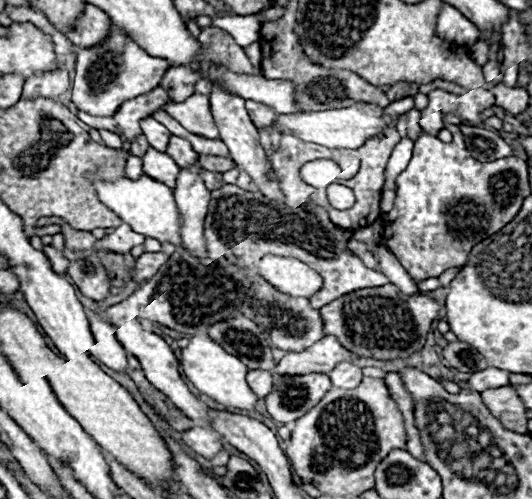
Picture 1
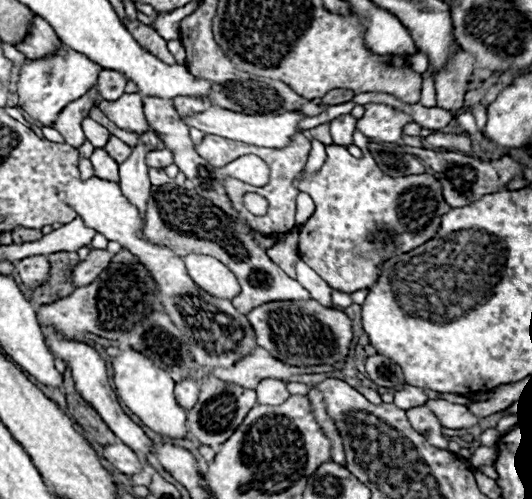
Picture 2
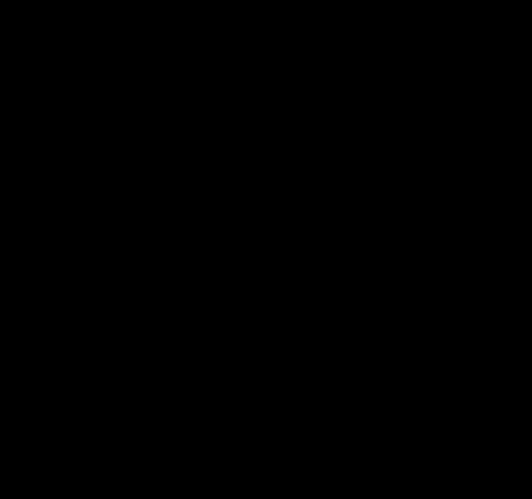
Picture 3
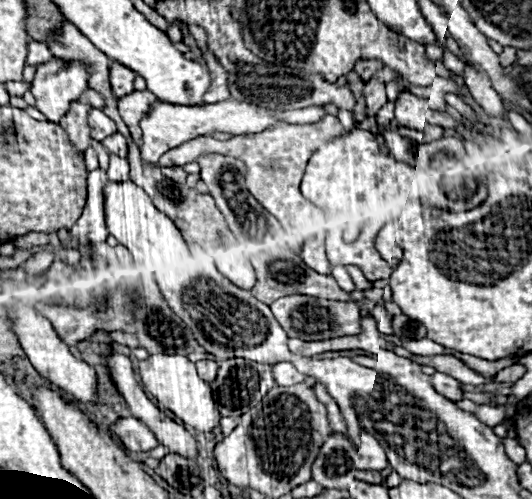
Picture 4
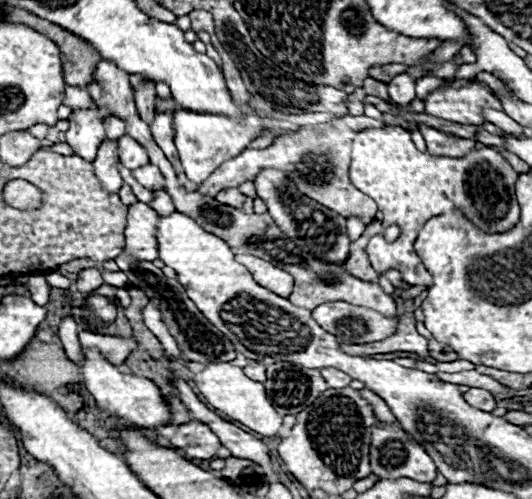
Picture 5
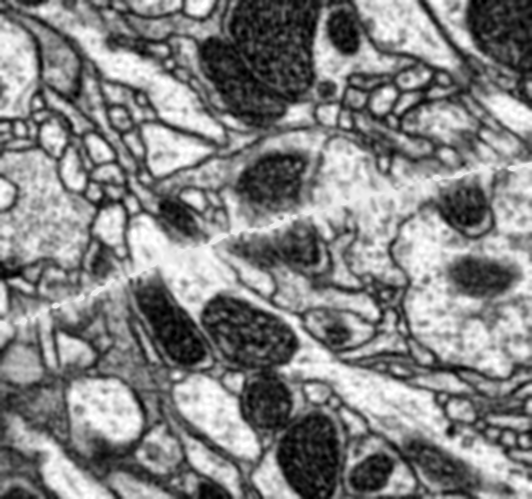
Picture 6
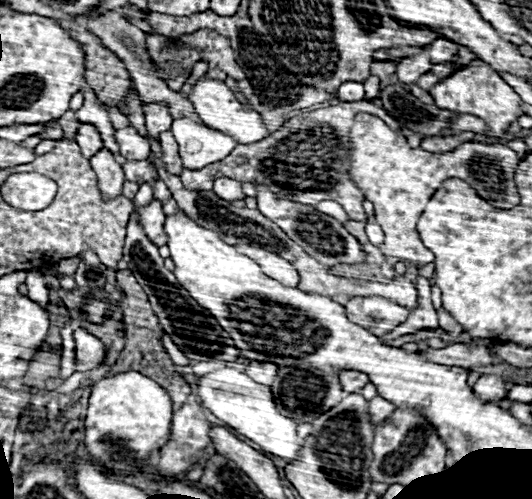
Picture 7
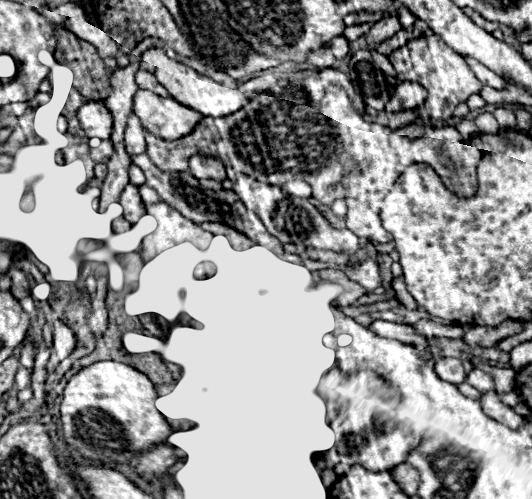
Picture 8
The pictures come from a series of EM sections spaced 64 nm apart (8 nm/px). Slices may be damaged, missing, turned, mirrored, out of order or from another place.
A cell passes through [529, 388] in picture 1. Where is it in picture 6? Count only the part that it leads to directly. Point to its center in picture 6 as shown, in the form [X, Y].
[442, 381]

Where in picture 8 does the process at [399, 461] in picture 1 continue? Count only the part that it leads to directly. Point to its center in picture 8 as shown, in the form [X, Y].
[375, 426]

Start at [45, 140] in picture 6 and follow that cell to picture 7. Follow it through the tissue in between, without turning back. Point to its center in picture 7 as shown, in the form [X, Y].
[90, 141]

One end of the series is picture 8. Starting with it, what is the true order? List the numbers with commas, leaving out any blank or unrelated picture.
8, 7, 6, 5, 4, 2, 1

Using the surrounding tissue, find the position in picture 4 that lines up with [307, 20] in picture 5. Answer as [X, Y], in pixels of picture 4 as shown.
[306, 8]

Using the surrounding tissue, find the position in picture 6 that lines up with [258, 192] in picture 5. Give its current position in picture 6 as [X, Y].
[216, 198]

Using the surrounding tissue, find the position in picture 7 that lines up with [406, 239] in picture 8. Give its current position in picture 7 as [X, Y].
[447, 254]

